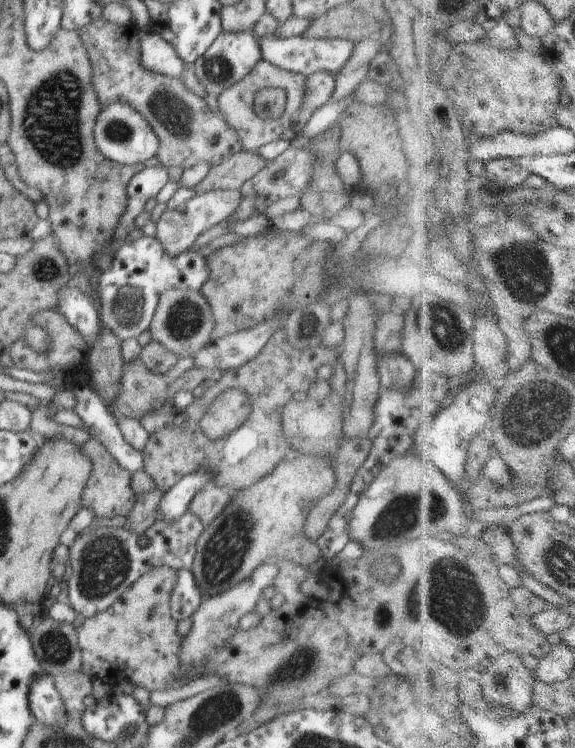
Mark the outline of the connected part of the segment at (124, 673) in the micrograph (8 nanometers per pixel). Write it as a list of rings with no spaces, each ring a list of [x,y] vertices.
[[[156,566],[148,572],[144,572],[139,576],[138,580],[118,597],[118,600],[107,608],[104,612],[93,616],[92,618],[81,618],[76,621],[76,637],[78,639],[78,648],[80,648],[80,656],[82,656],[82,664],[80,664],[80,672],[89,676],[92,680],[100,678],[105,682],[118,678],[128,678],[131,683],[142,686],[148,692],[154,690],[168,690],[170,684],[174,684],[180,676],[184,676],[184,672],[188,672],[186,668],[182,668],[180,662],[180,644],[182,636],[178,634],[176,626],[171,617],[171,598],[174,592],[174,586],[178,582],[178,572],[170,566]]]

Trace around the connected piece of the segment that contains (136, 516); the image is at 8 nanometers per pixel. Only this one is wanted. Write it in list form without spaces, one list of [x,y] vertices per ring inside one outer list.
[[[155,489],[153,493],[137,495],[134,508],[127,515],[127,526],[132,532],[142,535],[159,519],[158,505],[161,493],[163,491]]]

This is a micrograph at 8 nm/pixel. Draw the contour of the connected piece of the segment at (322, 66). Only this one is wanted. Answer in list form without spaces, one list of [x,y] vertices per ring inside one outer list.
[[[272,32],[264,38],[258,38],[258,46],[264,59],[280,68],[300,72],[309,77],[314,72],[326,70],[334,75],[344,66],[344,62],[350,58],[355,47],[353,41],[344,38],[308,38],[308,35],[300,34],[290,38],[278,38],[278,32]]]

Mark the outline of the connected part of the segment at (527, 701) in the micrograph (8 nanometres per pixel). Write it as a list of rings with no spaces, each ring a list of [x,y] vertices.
[[[507,652],[487,673],[480,688],[492,705],[510,706],[516,715],[530,714],[534,702],[535,673],[524,666],[518,652]]]

